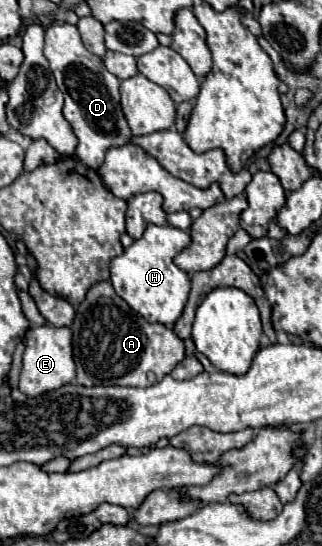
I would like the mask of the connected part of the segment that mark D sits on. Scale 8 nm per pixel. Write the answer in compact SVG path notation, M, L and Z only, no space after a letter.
M61 23L51 25L45 31L45 57L51 65L51 71L57 79L59 89L65 95L65 109L63 115L75 129L75 135L79 139L75 155L91 169L99 169L103 165L105 153L111 147L123 147L129 145L133 139L131 129L127 127L127 119L121 111L119 103L119 79L109 73L103 65L103 61L89 53L79 37L79 31L75 25Z

